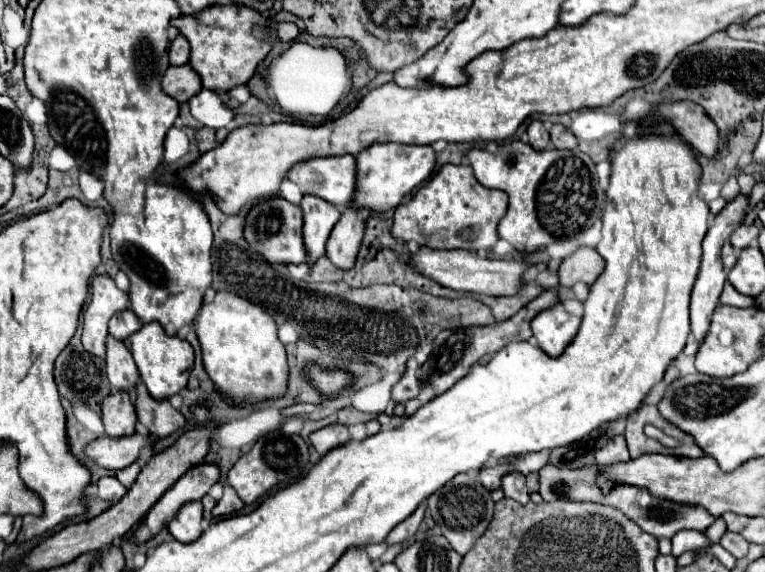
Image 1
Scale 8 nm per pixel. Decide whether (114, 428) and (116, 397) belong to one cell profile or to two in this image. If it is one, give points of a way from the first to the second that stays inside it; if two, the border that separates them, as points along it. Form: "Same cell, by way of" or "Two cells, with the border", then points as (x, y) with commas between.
Same cell, by way of (113, 413)

